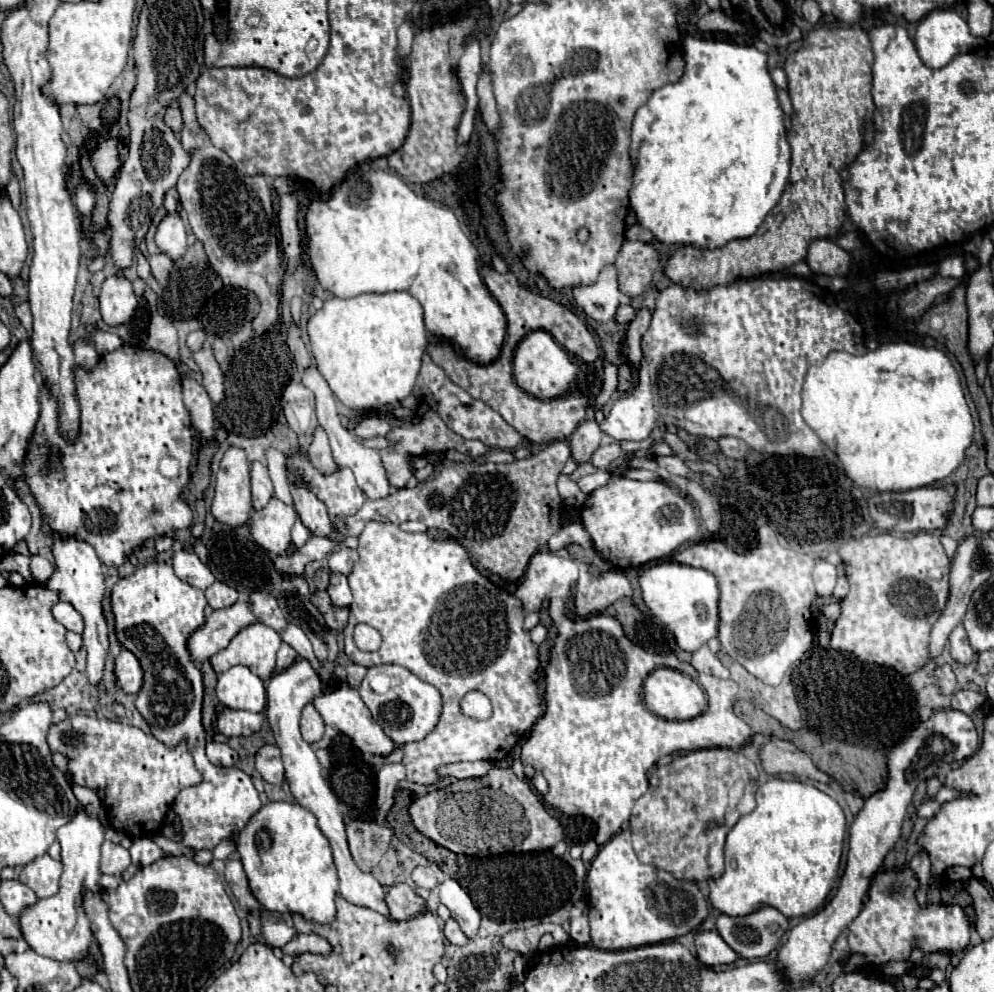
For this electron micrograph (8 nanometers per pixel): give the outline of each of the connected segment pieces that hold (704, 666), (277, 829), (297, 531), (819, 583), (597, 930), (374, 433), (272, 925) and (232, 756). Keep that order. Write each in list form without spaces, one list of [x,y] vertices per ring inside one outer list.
[[[702,647],[702,649],[694,651],[690,663],[696,671],[702,671],[702,673],[708,673],[708,675],[714,675],[714,677],[722,677],[722,679],[730,677],[728,669],[720,663],[720,659],[708,647]]]
[[[268,803],[248,821],[248,825],[240,831],[236,841],[250,893],[258,899],[258,903],[270,913],[298,913],[312,923],[332,923],[336,915],[334,897],[338,891],[338,875],[332,861],[332,851],[328,839],[316,825],[314,815],[300,807],[298,803]]]
[[[296,517],[296,523],[294,523],[294,527],[292,527],[292,543],[294,543],[296,547],[300,547],[300,545],[306,543],[306,539],[308,539],[308,531],[306,531],[306,527],[302,525],[300,517]]]
[[[820,561],[814,567],[814,581],[818,595],[832,595],[832,589],[836,585],[836,567],[826,561]]]
[[[630,831],[616,833],[600,847],[588,871],[588,891],[590,943],[606,951],[670,941],[698,929],[708,917],[708,903],[698,883],[674,879],[674,875],[642,863],[632,849]]]
[[[368,415],[364,421],[356,425],[356,435],[360,439],[372,439],[372,437],[384,437],[390,431],[390,423],[379,415]]]
[[[262,919],[262,935],[270,947],[284,947],[296,935],[296,929],[280,919]]]
[[[208,741],[206,743],[206,757],[210,759],[210,763],[214,765],[222,765],[222,767],[232,767],[238,759],[238,753],[228,747],[226,743],[216,743],[216,741]]]

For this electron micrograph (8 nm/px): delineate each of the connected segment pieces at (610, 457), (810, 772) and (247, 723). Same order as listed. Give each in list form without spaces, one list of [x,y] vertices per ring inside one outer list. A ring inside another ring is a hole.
[[[612,443],[612,445],[604,445],[604,447],[598,447],[594,451],[594,455],[590,457],[590,463],[596,467],[596,469],[606,469],[612,461],[616,461],[618,457],[622,455],[622,449],[618,443]]]
[[[770,739],[760,747],[760,761],[766,773],[770,775],[780,775],[780,773],[792,773],[798,777],[806,777],[812,781],[822,781],[828,783],[830,777],[822,773],[812,759],[800,751],[796,745],[790,741],[780,741],[780,739]]]
[[[222,709],[216,715],[216,723],[214,725],[226,737],[234,737],[234,735],[252,735],[252,733],[260,731],[262,721],[264,721],[264,715],[260,715],[260,713]]]

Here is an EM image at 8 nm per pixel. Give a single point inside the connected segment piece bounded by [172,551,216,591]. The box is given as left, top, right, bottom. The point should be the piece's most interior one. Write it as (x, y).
(187, 566)

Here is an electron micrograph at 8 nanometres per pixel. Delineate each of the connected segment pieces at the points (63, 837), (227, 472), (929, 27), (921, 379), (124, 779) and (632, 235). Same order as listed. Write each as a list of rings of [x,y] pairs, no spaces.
[[[78,807],[74,819],[58,829],[58,841],[62,845],[64,873],[60,877],[60,889],[56,895],[38,899],[34,907],[26,907],[22,915],[14,917],[24,941],[30,949],[56,961],[76,961],[88,955],[88,947],[94,939],[86,913],[80,907],[86,889],[98,891],[100,881],[100,845],[104,841],[104,827],[98,817],[92,817],[84,807]]]
[[[228,447],[216,473],[210,511],[220,523],[230,527],[244,525],[254,511],[250,497],[250,463],[246,453],[240,447]]]
[[[934,9],[918,23],[914,45],[926,67],[940,69],[956,55],[970,53],[978,45],[978,39],[956,11]]]
[[[886,343],[874,351],[868,351],[866,355],[850,355],[844,351],[832,351],[822,363],[816,363],[808,369],[804,387],[802,387],[802,417],[804,421],[816,431],[816,435],[824,441],[824,445],[838,457],[842,463],[846,475],[860,487],[874,489],[874,491],[910,491],[910,489],[920,489],[926,485],[932,485],[936,481],[946,479],[950,473],[954,473],[962,461],[964,461],[964,451],[970,447],[974,439],[974,423],[972,415],[958,379],[956,369],[952,367],[950,359],[938,351],[938,349],[928,349],[928,347],[918,347],[912,343]]]
[[[86,715],[66,717],[50,727],[48,745],[54,753],[68,757],[68,771],[74,783],[90,789],[106,789],[102,801],[110,825],[132,839],[158,835],[178,791],[202,781],[186,743],[166,747],[154,735],[118,721],[102,721]]]
[[[632,225],[632,227],[628,227],[628,229],[626,229],[626,238],[629,240],[648,241],[648,243],[654,241],[652,233],[646,231],[646,229],[642,229],[640,225]]]

